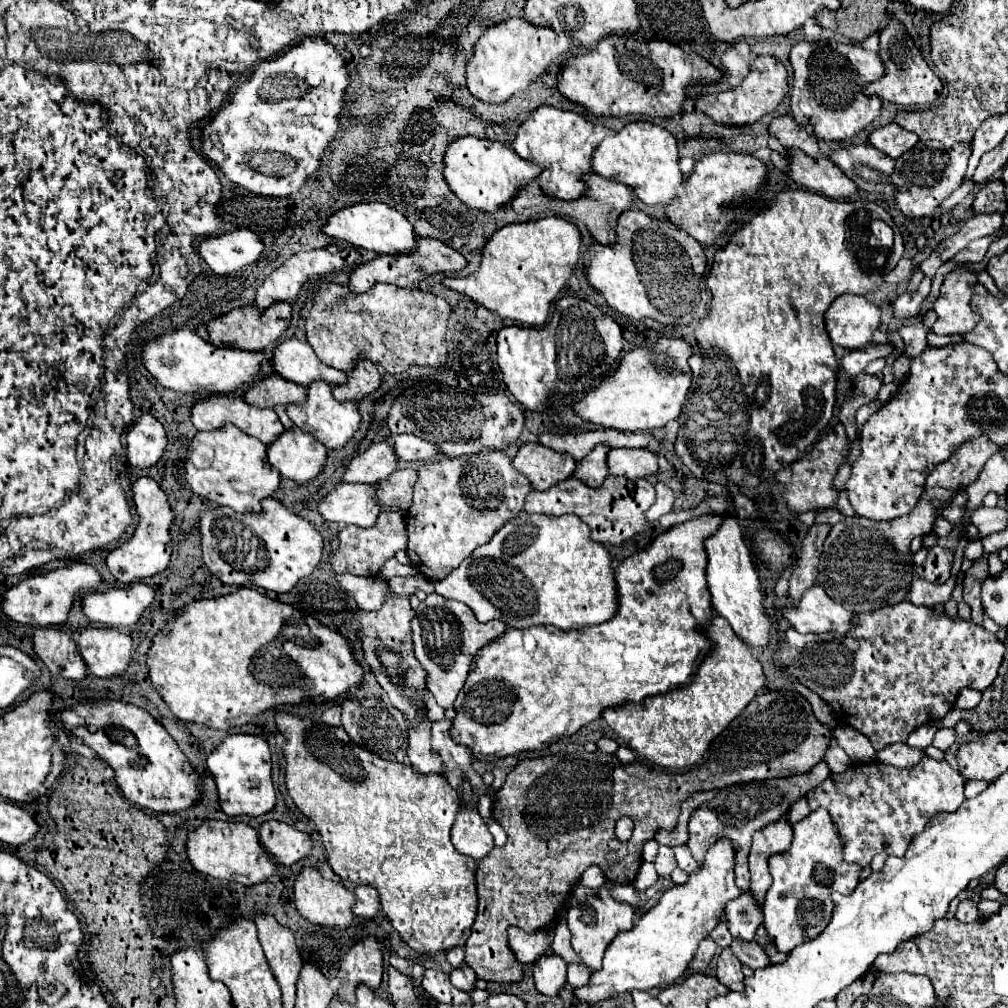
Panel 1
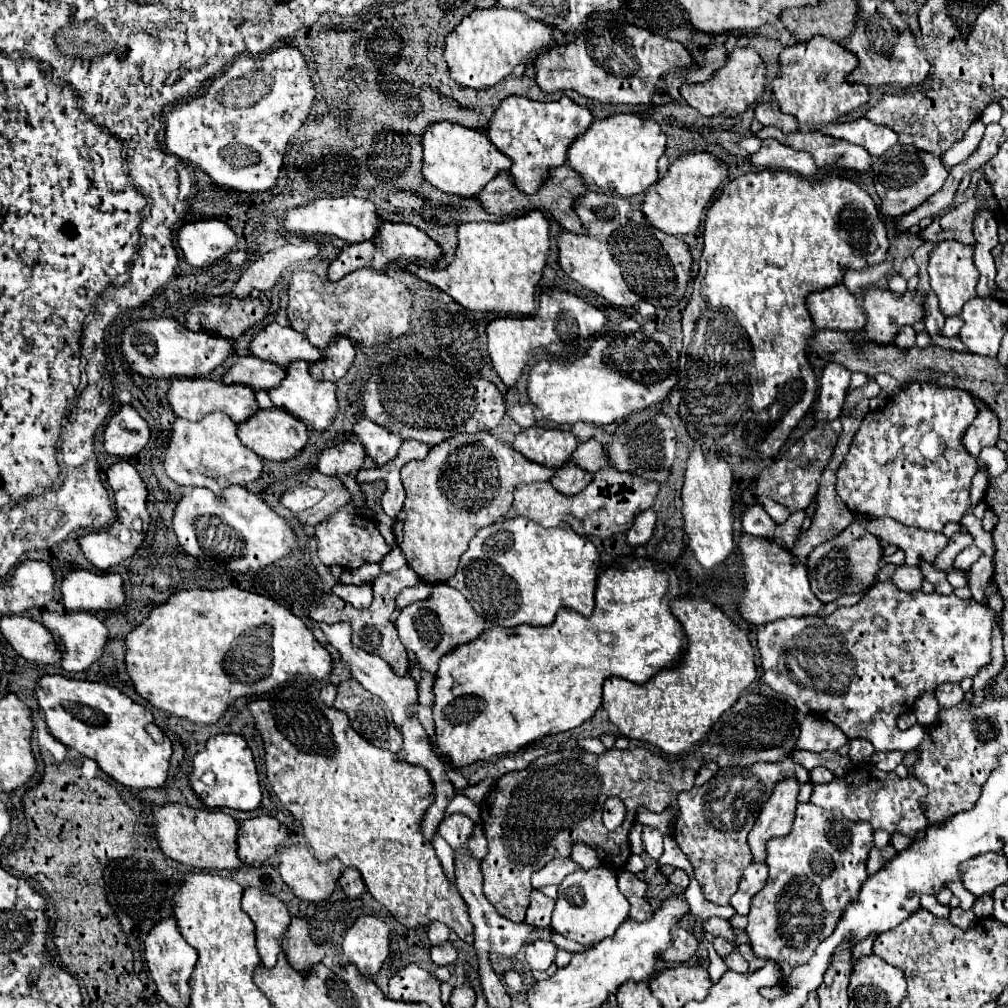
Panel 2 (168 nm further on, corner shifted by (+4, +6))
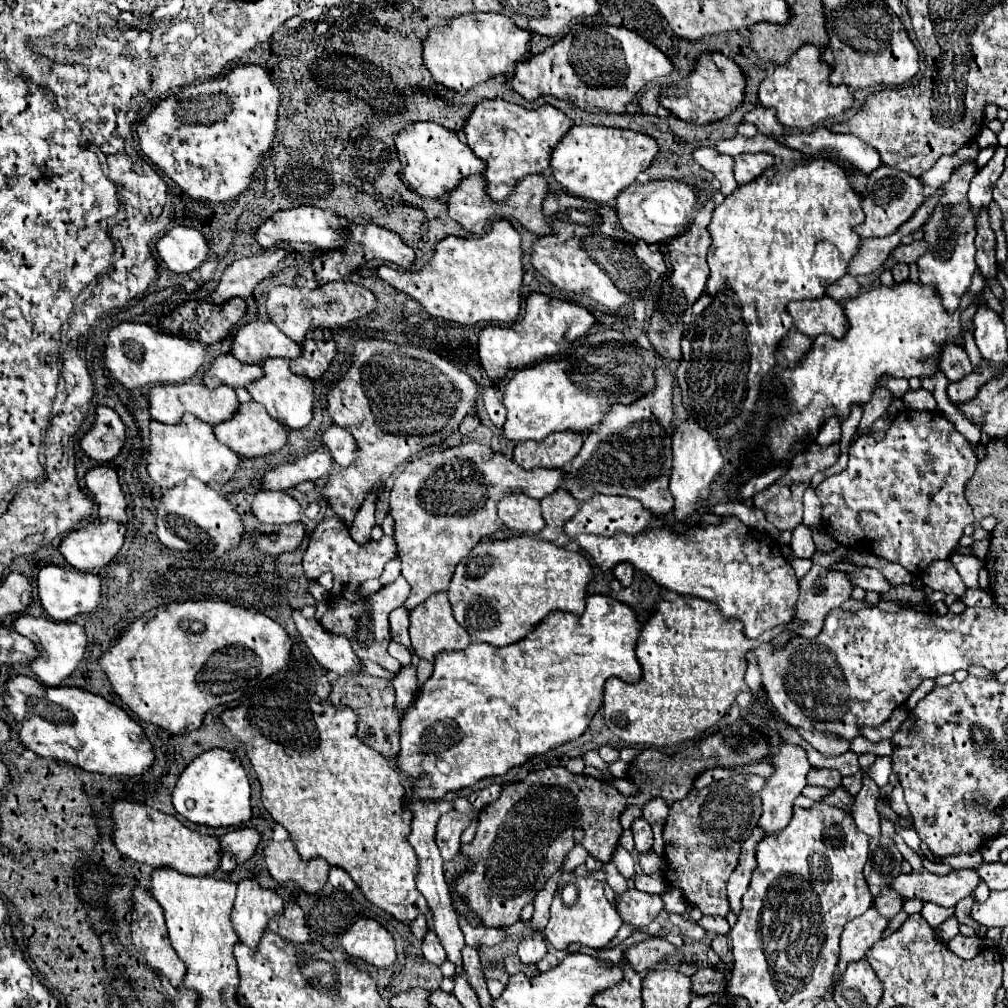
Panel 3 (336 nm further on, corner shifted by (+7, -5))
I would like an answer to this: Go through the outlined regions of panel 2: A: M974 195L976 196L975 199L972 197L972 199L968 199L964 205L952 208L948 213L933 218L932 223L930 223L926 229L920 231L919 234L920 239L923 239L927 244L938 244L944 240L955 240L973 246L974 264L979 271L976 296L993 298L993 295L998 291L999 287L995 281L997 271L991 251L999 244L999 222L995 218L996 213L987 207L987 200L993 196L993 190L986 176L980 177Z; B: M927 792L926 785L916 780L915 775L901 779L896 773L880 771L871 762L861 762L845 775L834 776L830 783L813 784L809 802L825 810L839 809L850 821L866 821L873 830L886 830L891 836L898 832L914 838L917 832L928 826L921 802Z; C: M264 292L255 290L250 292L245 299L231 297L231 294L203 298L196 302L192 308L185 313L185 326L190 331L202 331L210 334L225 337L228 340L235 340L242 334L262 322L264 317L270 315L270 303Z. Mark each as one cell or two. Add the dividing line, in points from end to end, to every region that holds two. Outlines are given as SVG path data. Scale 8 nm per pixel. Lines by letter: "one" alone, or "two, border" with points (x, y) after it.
A: two, border (975, 199), (978, 201), (978, 206), (972, 221), (973, 245)
B: one
C: one

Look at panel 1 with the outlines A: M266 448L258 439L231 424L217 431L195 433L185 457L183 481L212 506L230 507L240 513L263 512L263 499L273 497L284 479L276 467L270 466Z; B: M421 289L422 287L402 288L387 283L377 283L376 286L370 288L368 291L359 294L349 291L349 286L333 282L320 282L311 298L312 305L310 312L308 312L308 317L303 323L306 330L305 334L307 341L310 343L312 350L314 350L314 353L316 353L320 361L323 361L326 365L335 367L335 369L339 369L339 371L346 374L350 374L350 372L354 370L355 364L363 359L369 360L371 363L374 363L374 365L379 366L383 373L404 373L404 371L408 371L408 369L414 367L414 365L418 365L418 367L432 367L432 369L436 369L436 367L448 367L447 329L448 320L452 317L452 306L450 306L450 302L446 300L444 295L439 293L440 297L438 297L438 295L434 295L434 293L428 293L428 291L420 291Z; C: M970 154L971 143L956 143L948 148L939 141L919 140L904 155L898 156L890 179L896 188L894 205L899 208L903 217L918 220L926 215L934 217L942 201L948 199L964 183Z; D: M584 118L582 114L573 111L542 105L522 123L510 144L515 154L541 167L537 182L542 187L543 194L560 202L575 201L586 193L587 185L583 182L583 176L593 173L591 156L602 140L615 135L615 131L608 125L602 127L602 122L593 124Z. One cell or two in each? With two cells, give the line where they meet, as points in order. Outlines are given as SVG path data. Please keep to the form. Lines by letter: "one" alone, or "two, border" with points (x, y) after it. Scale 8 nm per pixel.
A: one
B: one
C: one
D: one

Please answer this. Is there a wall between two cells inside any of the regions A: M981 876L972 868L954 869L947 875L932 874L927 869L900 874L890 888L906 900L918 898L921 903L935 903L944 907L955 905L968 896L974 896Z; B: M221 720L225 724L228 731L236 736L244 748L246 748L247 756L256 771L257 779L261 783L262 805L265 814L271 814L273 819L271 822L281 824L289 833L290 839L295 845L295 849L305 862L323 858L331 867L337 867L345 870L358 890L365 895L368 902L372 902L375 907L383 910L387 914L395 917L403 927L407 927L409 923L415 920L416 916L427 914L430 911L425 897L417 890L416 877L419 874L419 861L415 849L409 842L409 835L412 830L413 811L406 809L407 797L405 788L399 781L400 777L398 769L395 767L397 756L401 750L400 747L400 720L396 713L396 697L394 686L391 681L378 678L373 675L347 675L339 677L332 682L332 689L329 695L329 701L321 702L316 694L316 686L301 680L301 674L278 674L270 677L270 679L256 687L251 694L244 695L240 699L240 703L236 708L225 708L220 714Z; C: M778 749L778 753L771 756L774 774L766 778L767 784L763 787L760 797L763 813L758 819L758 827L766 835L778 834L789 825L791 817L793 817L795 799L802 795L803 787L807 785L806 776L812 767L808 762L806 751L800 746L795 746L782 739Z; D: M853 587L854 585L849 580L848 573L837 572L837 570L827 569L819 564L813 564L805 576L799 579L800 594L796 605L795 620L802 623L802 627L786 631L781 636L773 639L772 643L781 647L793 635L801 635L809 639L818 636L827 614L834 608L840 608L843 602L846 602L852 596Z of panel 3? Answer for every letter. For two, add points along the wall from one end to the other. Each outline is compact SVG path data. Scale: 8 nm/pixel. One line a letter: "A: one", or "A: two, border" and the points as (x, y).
A: one
B: two, border (328, 702), (337, 708), (347, 707), (356, 716), (355, 734), (393, 764)
C: one
D: one

